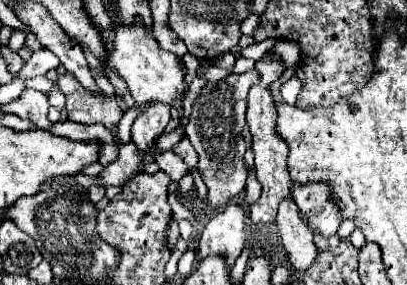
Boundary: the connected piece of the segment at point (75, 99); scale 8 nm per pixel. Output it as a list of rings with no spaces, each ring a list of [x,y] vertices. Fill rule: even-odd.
[[[63,74],[57,78],[57,82],[45,82],[49,88],[43,92],[49,92],[57,88],[59,92],[65,94],[67,102],[67,116],[73,122],[79,124],[103,124],[109,128],[113,134],[117,134],[117,122],[121,120],[123,112],[113,96],[107,94],[95,94],[87,88],[83,88],[75,76]]]

